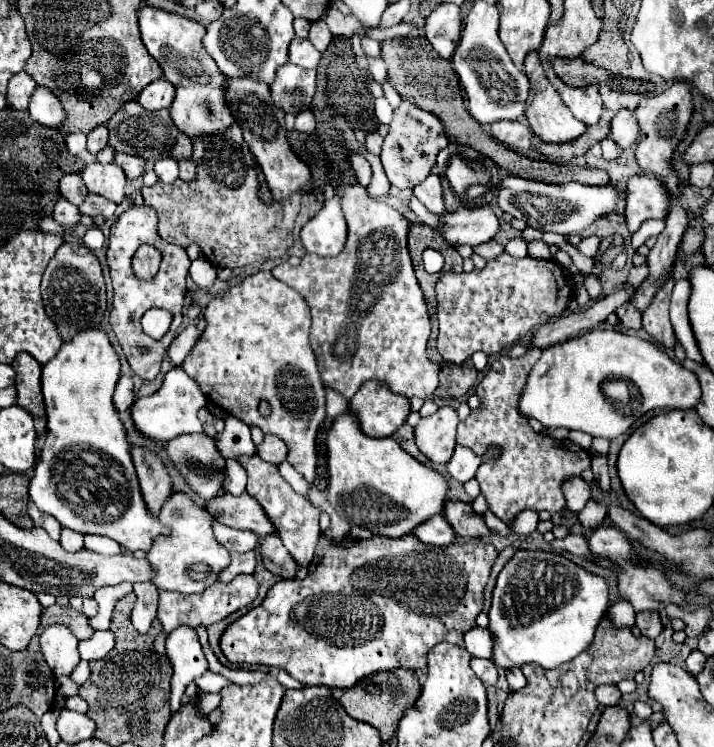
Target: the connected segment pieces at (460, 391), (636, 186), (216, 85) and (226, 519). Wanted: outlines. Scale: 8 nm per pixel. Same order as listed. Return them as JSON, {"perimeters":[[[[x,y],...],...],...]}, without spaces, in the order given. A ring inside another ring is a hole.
{"perimeters":[[[[466,359],[466,363],[462,365],[454,365],[454,363],[440,363],[442,371],[440,371],[440,385],[434,391],[434,397],[442,397],[442,399],[462,399],[470,393],[470,389],[476,383],[478,371],[474,369],[474,363],[470,359]]],[[[632,175],[626,187],[626,225],[634,235],[648,219],[666,217],[666,189],[652,175]]],[[[150,5],[140,7],[138,19],[140,19],[142,41],[148,53],[162,67],[164,77],[176,87],[176,97],[170,105],[170,115],[174,125],[190,139],[212,137],[232,127],[234,117],[226,101],[226,75],[218,69],[214,59],[208,55],[208,51],[202,45],[206,27],[202,23],[190,21],[176,13],[154,9]]],[[[224,493],[220,497],[210,499],[206,503],[206,507],[210,511],[214,511],[214,515],[218,515],[220,521],[228,527],[252,529],[258,537],[268,537],[268,535],[276,533],[272,521],[264,513],[262,505],[248,493],[242,493],[238,497]]]]}

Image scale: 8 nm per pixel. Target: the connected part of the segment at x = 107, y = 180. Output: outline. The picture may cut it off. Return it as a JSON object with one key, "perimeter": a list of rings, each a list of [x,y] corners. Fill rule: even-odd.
{"perimeter":[[[90,163],[82,169],[82,181],[90,193],[102,195],[114,203],[122,203],[126,177],[116,163]]]}

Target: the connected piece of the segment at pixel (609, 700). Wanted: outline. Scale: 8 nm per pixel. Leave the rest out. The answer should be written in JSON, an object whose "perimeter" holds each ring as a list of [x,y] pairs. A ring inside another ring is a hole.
{"perimeter":[[[600,685],[598,689],[596,689],[596,699],[598,699],[598,703],[600,705],[604,705],[604,707],[608,707],[608,705],[618,705],[618,701],[620,701],[620,689],[616,687],[616,685]]]}

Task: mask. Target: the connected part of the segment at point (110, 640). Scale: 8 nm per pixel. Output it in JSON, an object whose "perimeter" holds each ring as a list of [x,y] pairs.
{"perimeter":[[[94,631],[94,635],[90,639],[78,643],[80,659],[84,659],[84,661],[104,659],[112,647],[114,647],[114,635],[110,631]]]}

